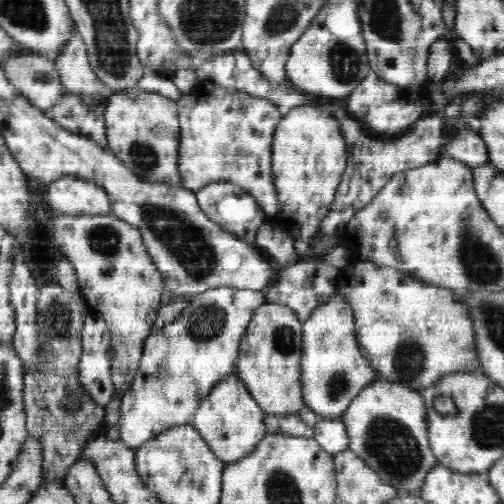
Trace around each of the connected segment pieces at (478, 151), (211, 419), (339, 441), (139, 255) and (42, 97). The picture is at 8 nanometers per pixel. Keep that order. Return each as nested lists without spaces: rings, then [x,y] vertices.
[[[470,127],[456,130],[443,150],[439,152],[439,158],[455,157],[456,160],[464,161],[474,168],[488,163],[489,156],[486,141]]]
[[[232,374],[216,384],[216,388],[212,388],[193,418],[196,418],[196,428],[213,454],[227,464],[243,459],[267,436],[266,415],[244,383],[236,374]]]
[[[340,417],[319,418],[314,431],[314,440],[318,441],[323,451],[330,455],[335,456],[349,448],[350,438]]]
[[[58,213],[54,215],[54,234],[60,252],[72,263],[78,277],[80,294],[86,302],[100,312],[110,330],[110,350],[112,360],[112,383],[115,396],[124,396],[131,390],[132,380],[139,371],[145,340],[151,336],[157,314],[161,308],[161,296],[165,283],[161,271],[156,268],[138,228],[111,213]]]
[[[21,51],[2,64],[8,80],[33,107],[48,111],[63,100],[67,92],[55,61],[37,52]]]

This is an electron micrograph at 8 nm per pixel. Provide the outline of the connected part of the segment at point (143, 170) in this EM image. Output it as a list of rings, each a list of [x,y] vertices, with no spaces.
[[[138,86],[122,90],[113,94],[111,102],[105,107],[103,120],[106,123],[107,146],[140,180],[166,183],[172,187],[181,186],[183,179],[179,175],[178,115],[176,97],[170,99]]]

